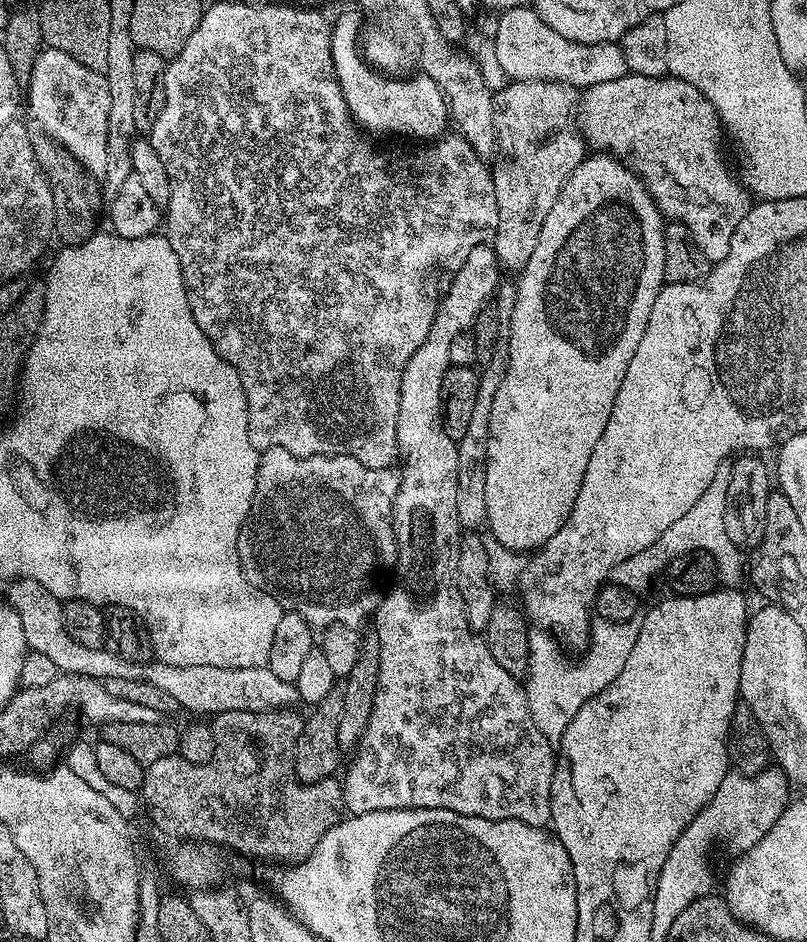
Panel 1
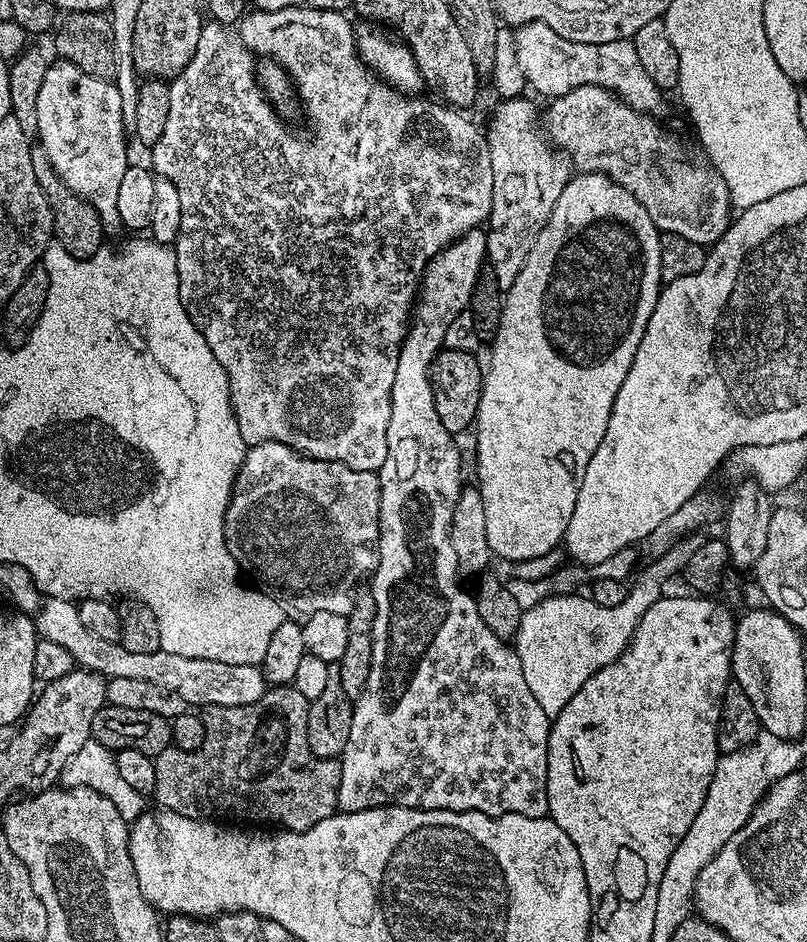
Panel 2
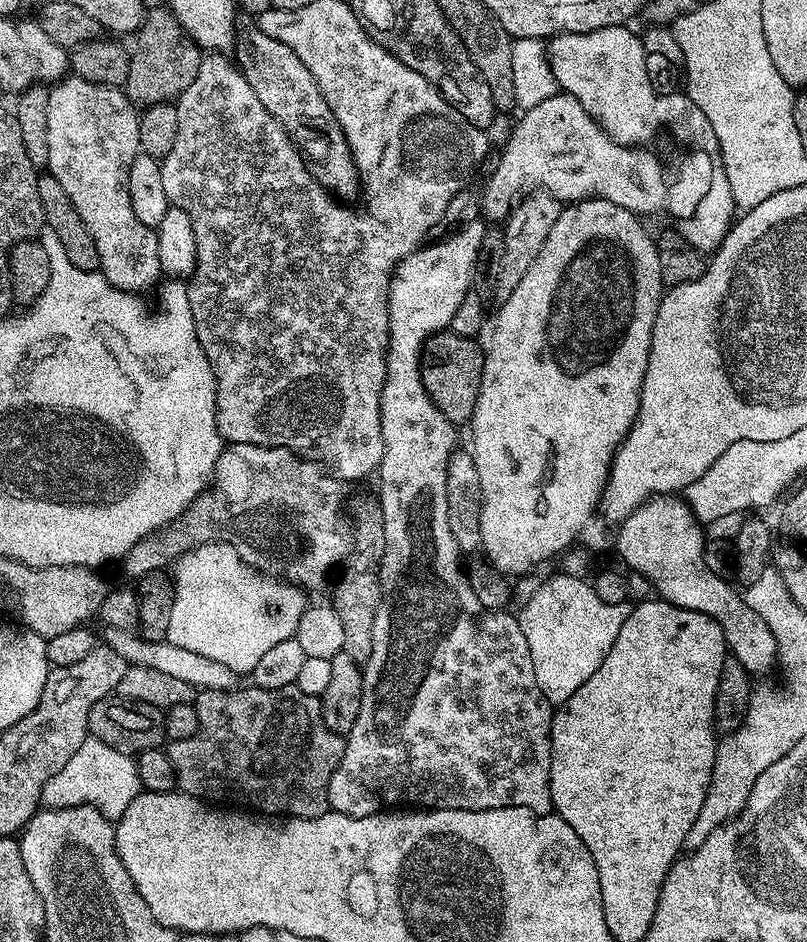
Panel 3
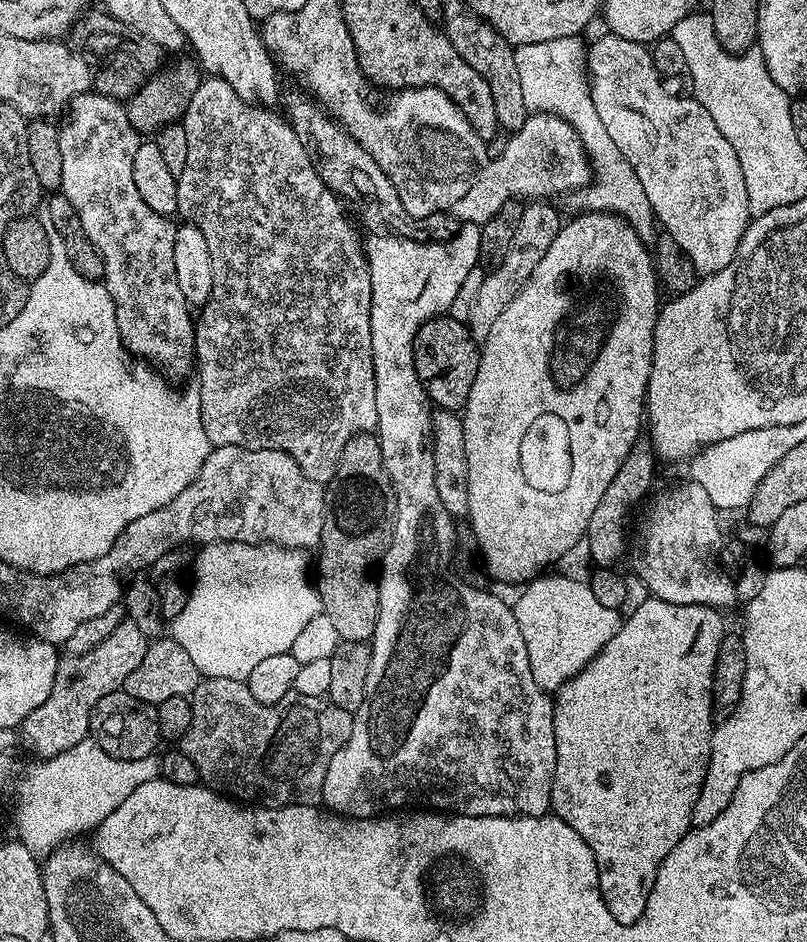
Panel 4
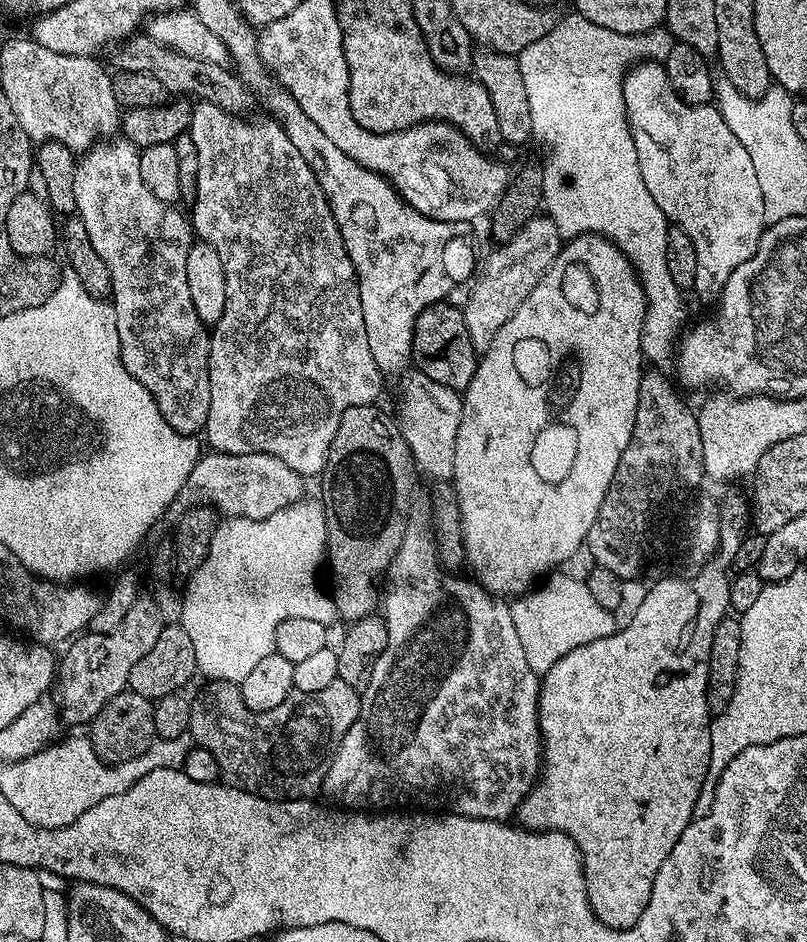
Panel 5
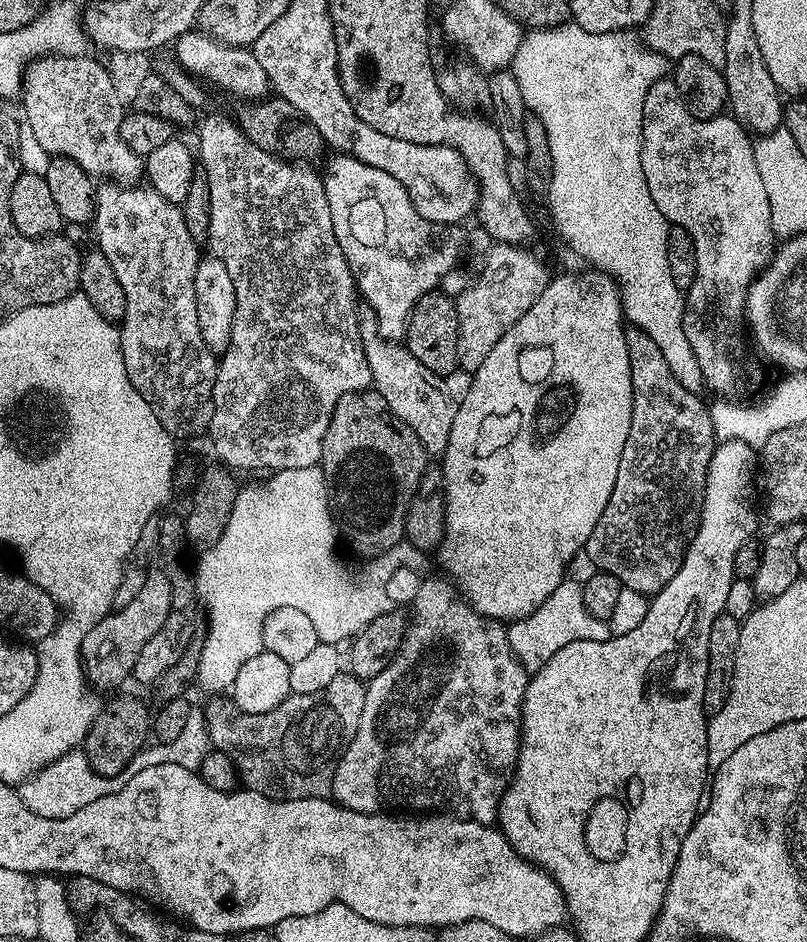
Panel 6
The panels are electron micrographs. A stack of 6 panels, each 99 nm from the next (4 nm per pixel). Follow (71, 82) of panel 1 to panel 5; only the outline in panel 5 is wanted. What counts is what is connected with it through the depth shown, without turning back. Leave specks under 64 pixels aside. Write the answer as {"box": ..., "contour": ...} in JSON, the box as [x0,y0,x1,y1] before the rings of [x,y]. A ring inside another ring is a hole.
{"box":[74,138,210,436],"contour":[[[108,138],[103,142],[95,143],[77,159],[76,169],[74,170],[74,202],[81,222],[86,226],[86,234],[90,234],[90,242],[94,246],[94,250],[98,250],[102,262],[106,262],[106,270],[110,270],[110,278],[112,279],[110,303],[112,309],[116,311],[122,366],[126,366],[126,370],[134,378],[138,378],[138,382],[142,382],[142,386],[154,398],[162,418],[166,418],[166,422],[170,422],[170,426],[174,430],[178,430],[178,434],[196,436],[203,433],[204,423],[207,422],[210,414],[210,382],[206,378],[208,374],[208,337],[210,332],[202,322],[202,318],[198,318],[198,310],[194,310],[194,301],[190,299],[190,289],[186,283],[186,254],[190,252],[190,246],[194,242],[194,233],[189,217],[185,213],[183,216],[178,210],[179,207],[162,202],[162,198],[154,198],[154,194],[150,194],[146,182],[142,182],[140,152],[129,140],[123,138]]]}

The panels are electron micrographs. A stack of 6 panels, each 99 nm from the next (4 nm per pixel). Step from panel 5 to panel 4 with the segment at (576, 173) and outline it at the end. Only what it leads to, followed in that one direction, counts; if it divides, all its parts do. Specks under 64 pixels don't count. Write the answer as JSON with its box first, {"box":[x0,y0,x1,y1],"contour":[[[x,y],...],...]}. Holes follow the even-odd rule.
{"box":[515,36,658,240],"contour":[[[563,36],[550,42],[521,44],[515,49],[518,75],[522,82],[522,98],[526,98],[529,113],[549,112],[574,126],[592,166],[592,179],[583,188],[571,193],[570,200],[576,210],[585,212],[612,212],[624,219],[640,235],[641,240],[653,239],[658,228],[656,215],[652,213],[650,198],[638,182],[638,174],[622,158],[622,150],[614,146],[606,126],[594,110],[592,92],[588,88],[588,54],[581,37]]]}

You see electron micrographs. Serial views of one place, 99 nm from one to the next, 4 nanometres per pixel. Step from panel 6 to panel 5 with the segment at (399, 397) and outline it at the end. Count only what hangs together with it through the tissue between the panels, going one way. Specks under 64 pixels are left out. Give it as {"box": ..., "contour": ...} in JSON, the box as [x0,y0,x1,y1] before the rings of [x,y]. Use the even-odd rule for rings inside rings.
{"box":[398,370,464,481],"contour":[[[415,370],[409,371],[404,378],[400,384],[398,420],[402,425],[404,441],[412,451],[415,467],[419,471],[421,468],[428,475],[429,481],[451,481],[454,474],[454,442],[458,438],[458,426],[462,422],[464,409],[461,393],[442,386],[442,382],[434,382],[434,378],[426,378],[426,374]]]}

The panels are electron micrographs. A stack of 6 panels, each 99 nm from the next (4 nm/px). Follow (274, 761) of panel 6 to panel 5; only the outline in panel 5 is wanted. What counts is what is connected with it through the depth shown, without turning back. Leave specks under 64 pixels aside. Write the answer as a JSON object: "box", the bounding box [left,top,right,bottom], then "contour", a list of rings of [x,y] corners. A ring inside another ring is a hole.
{"box":[187,678,361,800],"contour":[[[337,678],[322,690],[293,690],[274,710],[255,712],[242,702],[240,685],[228,680],[208,680],[197,696],[191,697],[192,709],[187,735],[197,748],[210,750],[220,767],[220,775],[229,785],[252,792],[267,800],[312,800],[321,795],[324,779],[336,747],[346,738],[350,726],[360,713],[361,693],[354,686]]]}

